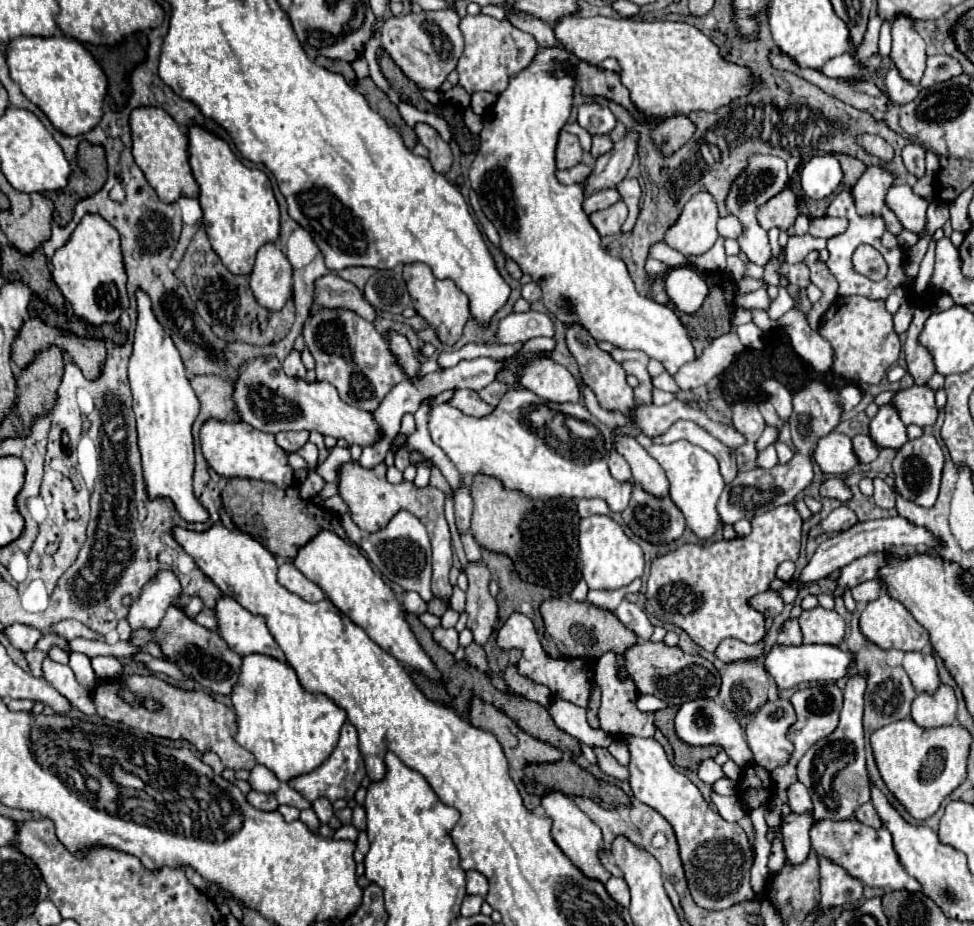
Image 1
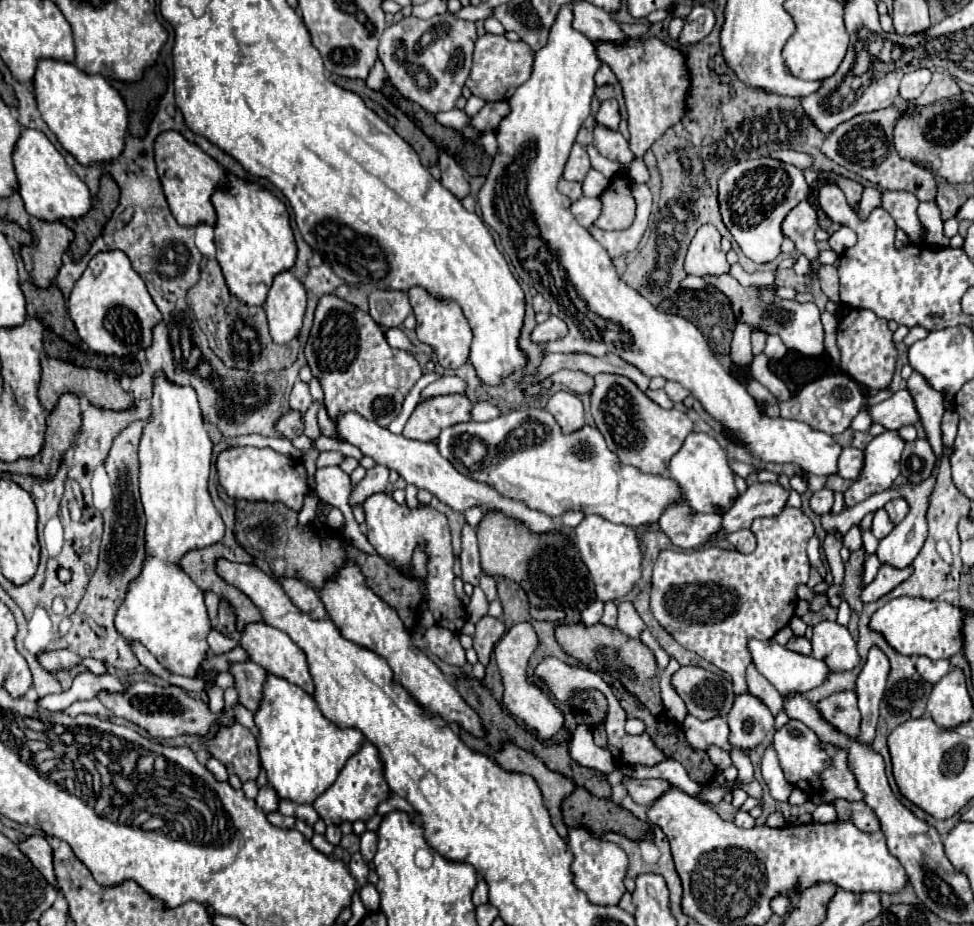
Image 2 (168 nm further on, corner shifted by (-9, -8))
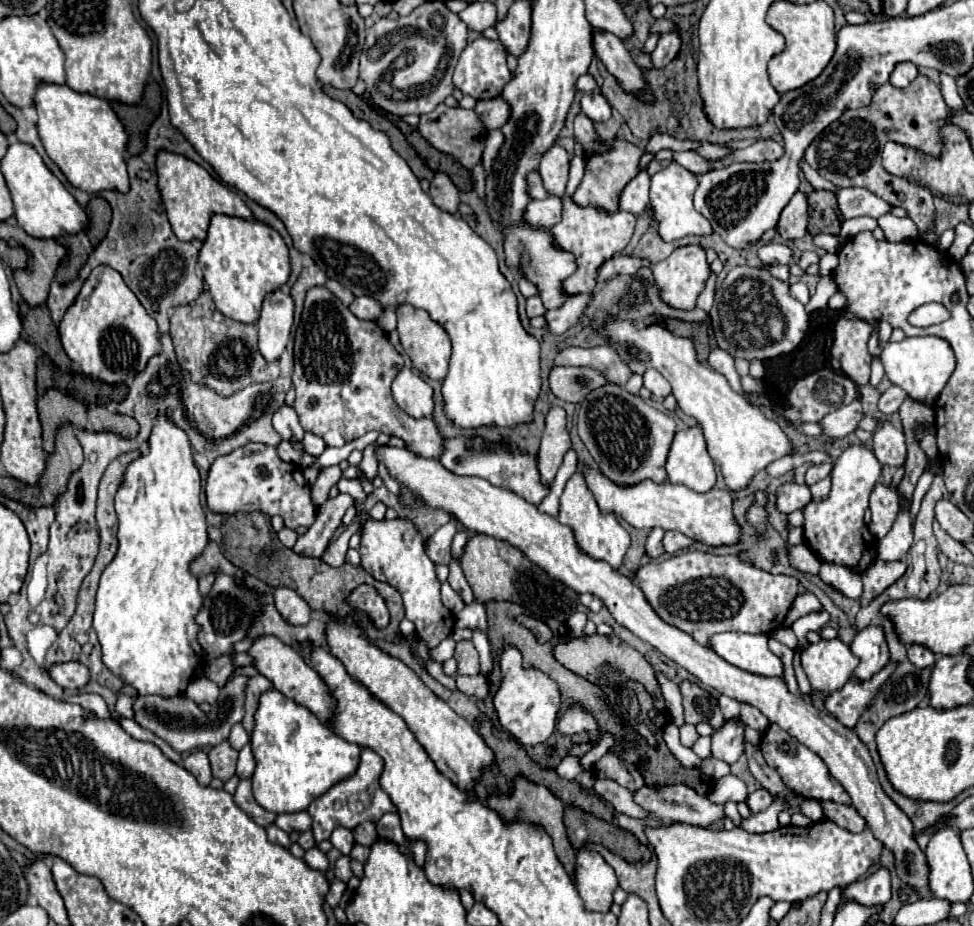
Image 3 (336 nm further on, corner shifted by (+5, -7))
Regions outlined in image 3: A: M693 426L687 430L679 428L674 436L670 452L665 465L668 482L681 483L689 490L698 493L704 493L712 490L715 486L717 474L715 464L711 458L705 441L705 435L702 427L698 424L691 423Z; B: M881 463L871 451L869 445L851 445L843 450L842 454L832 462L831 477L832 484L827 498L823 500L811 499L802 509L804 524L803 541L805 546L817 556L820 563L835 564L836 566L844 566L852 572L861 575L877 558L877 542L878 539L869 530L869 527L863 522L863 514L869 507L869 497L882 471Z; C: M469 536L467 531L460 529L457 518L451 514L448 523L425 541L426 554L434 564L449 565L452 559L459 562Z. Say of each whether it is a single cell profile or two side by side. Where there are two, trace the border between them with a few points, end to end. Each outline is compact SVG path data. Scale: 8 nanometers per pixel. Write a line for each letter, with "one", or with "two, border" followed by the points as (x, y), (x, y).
A: one
B: one
C: two, border (459, 528), (452, 537), (450, 545), (450, 555), (452, 558)

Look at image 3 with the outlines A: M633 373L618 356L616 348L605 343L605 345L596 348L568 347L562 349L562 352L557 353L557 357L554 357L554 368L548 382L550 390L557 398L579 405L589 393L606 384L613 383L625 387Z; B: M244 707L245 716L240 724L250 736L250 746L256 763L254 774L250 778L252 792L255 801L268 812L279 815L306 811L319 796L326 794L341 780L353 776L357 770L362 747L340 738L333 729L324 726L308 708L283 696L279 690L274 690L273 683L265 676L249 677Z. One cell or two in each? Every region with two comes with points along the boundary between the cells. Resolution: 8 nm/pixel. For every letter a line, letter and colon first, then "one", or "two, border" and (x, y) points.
A: two, border (554, 367), (557, 365), (594, 367), (602, 371), (610, 382)
B: two, border (273, 689), (265, 691), (257, 700), (257, 707), (253, 716), (254, 724), (250, 737)

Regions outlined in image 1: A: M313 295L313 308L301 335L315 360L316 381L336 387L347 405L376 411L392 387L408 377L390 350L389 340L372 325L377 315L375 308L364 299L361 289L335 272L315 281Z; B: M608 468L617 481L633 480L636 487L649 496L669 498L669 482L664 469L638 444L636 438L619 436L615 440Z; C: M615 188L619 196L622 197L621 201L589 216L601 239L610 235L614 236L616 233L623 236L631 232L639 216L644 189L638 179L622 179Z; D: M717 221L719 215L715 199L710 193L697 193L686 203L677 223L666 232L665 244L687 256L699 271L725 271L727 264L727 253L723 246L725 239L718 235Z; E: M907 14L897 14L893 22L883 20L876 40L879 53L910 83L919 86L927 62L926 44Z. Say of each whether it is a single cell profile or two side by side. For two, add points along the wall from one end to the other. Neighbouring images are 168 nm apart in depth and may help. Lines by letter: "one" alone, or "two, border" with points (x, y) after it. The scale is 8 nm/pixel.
A: two, border (313, 308), (317, 306), (348, 308), (371, 323)
B: two, border (613, 447), (625, 458), (633, 479)
C: two, border (621, 199), (628, 211), (620, 227), (621, 234)
D: two, border (719, 237), (703, 254), (687, 256)
E: two, border (891, 22), (891, 49), (888, 59)

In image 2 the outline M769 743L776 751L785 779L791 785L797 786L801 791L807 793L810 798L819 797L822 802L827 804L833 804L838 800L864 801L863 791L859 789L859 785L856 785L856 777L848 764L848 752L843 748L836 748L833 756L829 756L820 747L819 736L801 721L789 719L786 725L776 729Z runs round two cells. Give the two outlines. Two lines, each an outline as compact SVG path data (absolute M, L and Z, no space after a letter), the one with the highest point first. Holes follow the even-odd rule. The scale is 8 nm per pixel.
M789 719L786 725L781 726L773 733L769 740L773 750L776 751L779 766L783 770L785 779L791 785L797 786L801 791L807 793L811 797L819 797L822 793L822 785L819 781L820 773L823 769L831 765L831 756L820 747L819 736L807 725L795 719Z
M836 748L831 756L831 765L823 769L819 781L822 785L819 798L824 803L833 804L838 800L864 801L863 791L856 785L856 777L848 764L848 752L843 748Z

